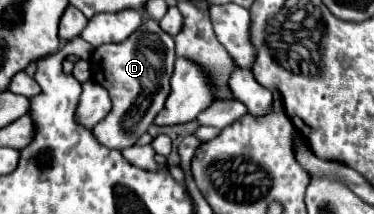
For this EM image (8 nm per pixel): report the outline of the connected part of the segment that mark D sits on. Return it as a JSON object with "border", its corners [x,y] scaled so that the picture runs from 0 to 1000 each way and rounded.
{"border":[[[385,93],[326,206],[262,215],[241,262],[246,364],[294,430],[299,514],[251,589],[257,654],[299,701],[332,701],[369,664],[369,645],[412,570],[417,533],[439,505],[455,439],[455,364],[465,336],[471,234],[465,187],[444,159],[417,93]]]}

